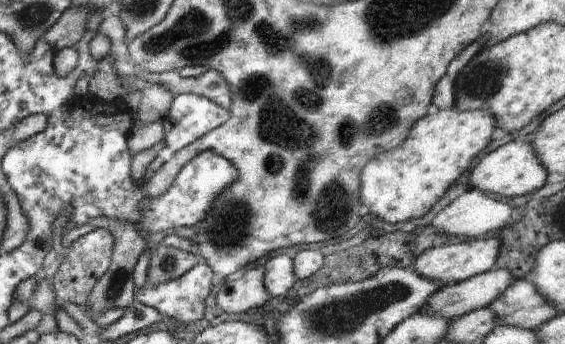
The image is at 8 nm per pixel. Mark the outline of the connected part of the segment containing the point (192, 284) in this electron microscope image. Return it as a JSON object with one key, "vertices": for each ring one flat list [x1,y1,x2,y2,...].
{"vertices":[[197,263,187,273,169,282,157,286,145,284,145,286,137,288,134,292,134,298,144,305,153,307,169,319,173,318,173,320,179,320,183,324,191,324,191,322,197,322,203,318,206,300,215,292,215,288,211,284,212,276,211,267,208,264]]}

